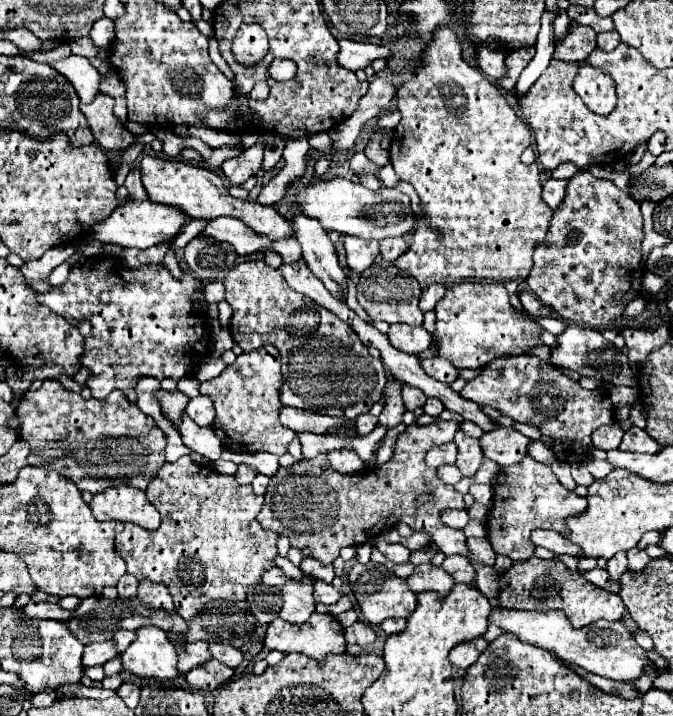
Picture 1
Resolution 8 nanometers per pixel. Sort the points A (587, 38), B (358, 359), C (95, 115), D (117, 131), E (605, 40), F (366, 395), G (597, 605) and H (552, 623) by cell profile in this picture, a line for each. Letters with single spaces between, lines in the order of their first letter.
A
B F
C D
E
G
H

